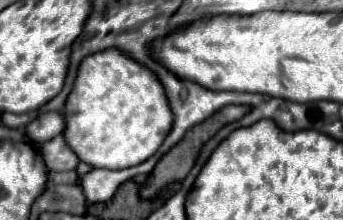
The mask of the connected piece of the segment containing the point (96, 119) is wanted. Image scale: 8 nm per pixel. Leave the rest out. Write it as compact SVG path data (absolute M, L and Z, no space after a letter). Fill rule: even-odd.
M109 48L91 54L81 62L75 88L65 102L63 116L65 116L63 136L65 140L69 140L69 146L77 152L77 156L81 156L83 162L95 168L109 168L109 170L137 166L147 158L151 158L173 126L173 112L169 108L165 88L161 86L157 76L149 68L129 58L119 48Z

